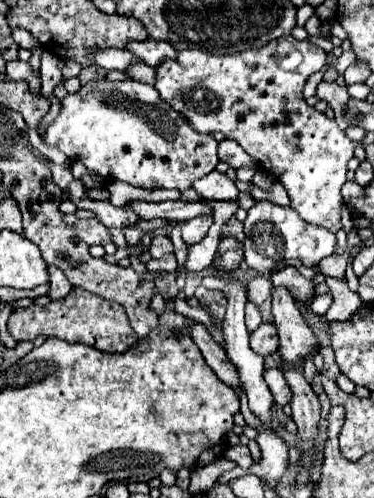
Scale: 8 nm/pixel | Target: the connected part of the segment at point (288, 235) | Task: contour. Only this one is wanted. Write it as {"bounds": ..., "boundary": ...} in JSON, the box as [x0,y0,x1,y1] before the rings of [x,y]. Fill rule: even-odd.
{"bounds":[244,202,336,276],"boundary":[[[256,202],[254,208],[248,210],[248,218],[244,220],[244,248],[246,248],[246,264],[260,272],[270,276],[276,270],[278,262],[288,260],[300,260],[302,266],[314,268],[322,258],[332,256],[336,250],[336,236],[322,228],[306,224],[294,208],[282,208],[272,202]]]}

